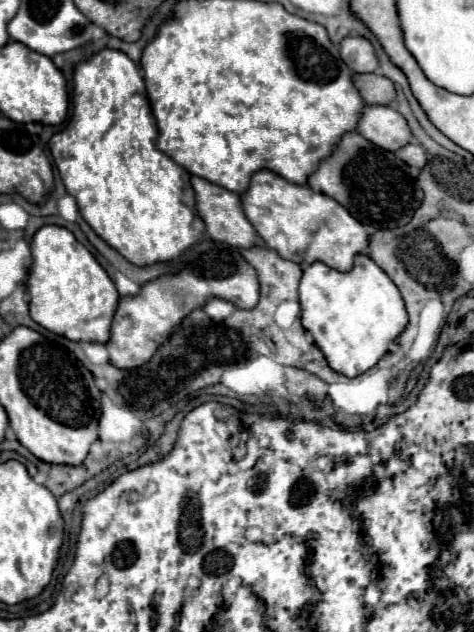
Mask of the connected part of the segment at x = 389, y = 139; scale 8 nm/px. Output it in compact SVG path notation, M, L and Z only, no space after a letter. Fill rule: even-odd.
M366 105L358 123L358 133L386 151L398 151L414 139L406 119L386 105Z

